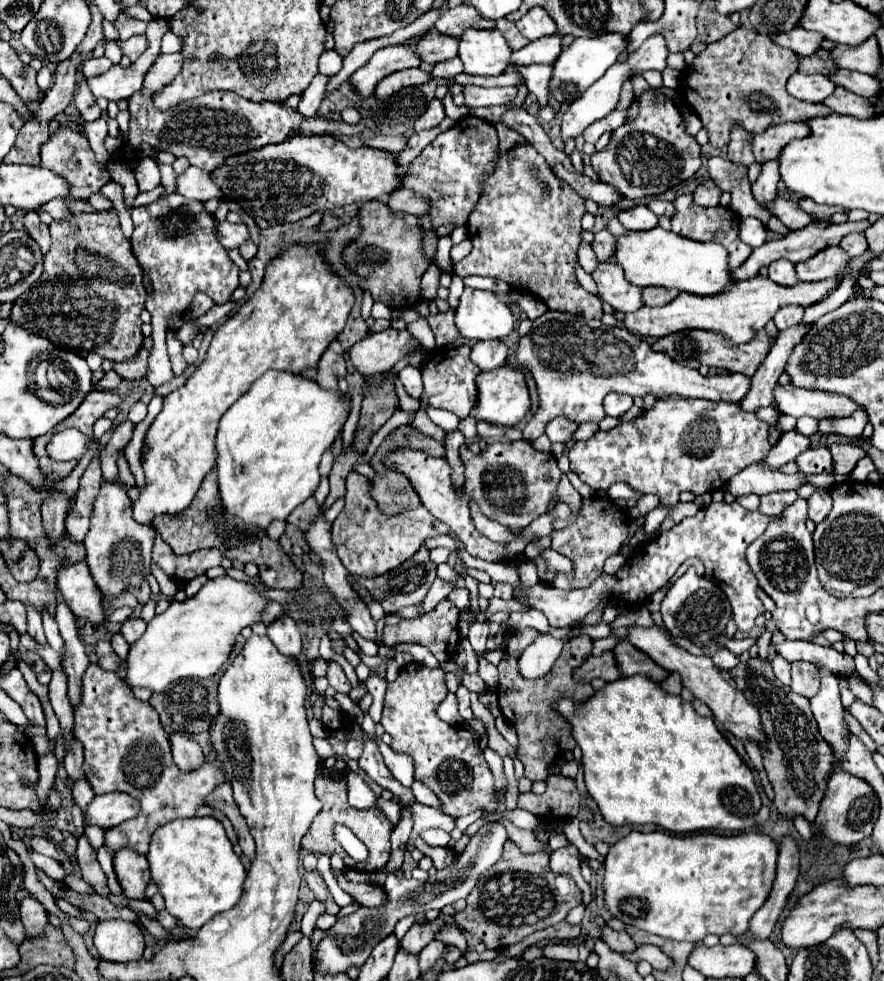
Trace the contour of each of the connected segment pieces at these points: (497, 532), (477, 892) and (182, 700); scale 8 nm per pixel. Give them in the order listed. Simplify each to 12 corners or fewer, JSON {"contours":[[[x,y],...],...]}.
{"contours":[[[470,502],[474,524],[494,542],[512,542],[522,532],[510,532],[502,524],[488,520]],[[506,842],[456,924],[498,950],[582,902],[548,854]],[[220,674],[152,694],[166,732],[200,734],[218,714]]]}

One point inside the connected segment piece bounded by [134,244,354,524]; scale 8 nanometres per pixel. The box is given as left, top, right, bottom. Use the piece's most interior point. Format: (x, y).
(301, 306)

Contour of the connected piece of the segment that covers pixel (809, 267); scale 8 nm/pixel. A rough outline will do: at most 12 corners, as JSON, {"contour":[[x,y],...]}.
{"contour":[[828,246],[796,264],[798,280],[840,276],[848,254]]}

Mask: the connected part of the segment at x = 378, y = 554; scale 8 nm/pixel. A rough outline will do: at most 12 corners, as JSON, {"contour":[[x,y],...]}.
{"contour":[[350,472],[332,540],[354,576],[380,576],[430,536],[424,506],[384,516]]}

